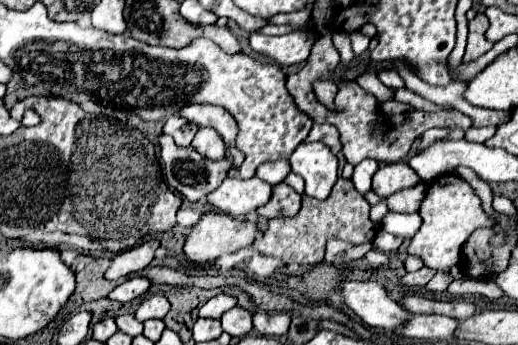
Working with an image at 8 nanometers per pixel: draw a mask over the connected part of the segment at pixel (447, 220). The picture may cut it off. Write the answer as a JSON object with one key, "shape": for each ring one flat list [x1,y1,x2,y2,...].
{"shape":[[445,173,445,175,437,177,433,181,433,185,429,185,427,197,423,199,419,215,423,217,423,225,411,239,407,251,421,257,427,267,437,269,437,271,443,271,459,261,461,245,467,241,467,237,477,227,491,225,489,217,481,209,481,199,477,197,475,189,455,173,451,173,451,175]]}

